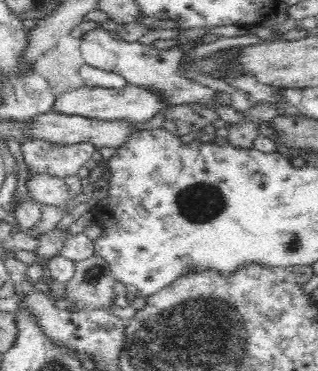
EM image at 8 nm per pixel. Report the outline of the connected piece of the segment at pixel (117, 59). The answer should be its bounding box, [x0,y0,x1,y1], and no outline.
[80,27,216,105]

